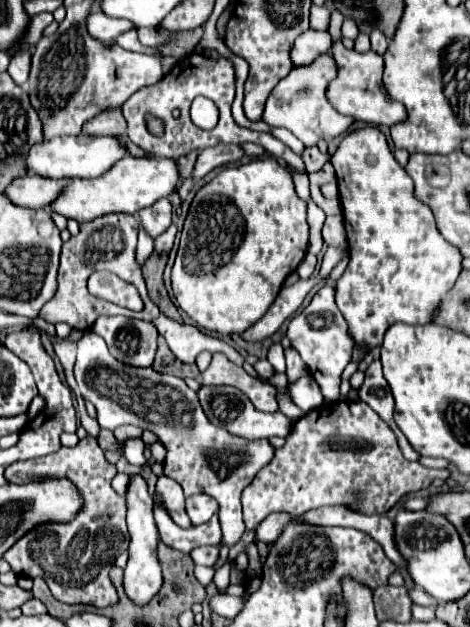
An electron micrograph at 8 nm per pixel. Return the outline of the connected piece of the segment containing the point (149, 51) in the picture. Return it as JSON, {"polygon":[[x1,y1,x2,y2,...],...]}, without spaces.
{"polygon":[[132,28,122,34,120,34,115,42,121,46,122,48,133,51,133,52,141,52,147,55,154,55,159,58,162,55,159,53,157,47,148,47,143,46,138,39,137,28]]}

